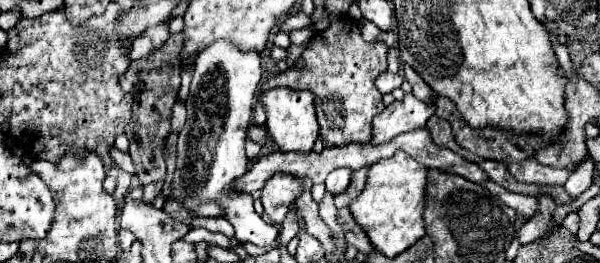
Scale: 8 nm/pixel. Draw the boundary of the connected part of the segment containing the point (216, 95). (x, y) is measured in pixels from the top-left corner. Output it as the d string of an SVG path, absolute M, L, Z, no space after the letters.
M227 39L213 41L197 55L191 91L187 97L187 121L177 143L177 171L171 189L175 197L183 199L183 207L187 211L207 199L221 201L227 211L225 217L235 227L235 235L241 243L251 241L259 247L269 247L277 239L279 231L255 213L251 195L237 193L231 187L233 179L241 177L247 169L245 137L261 73L259 53L243 51Z

